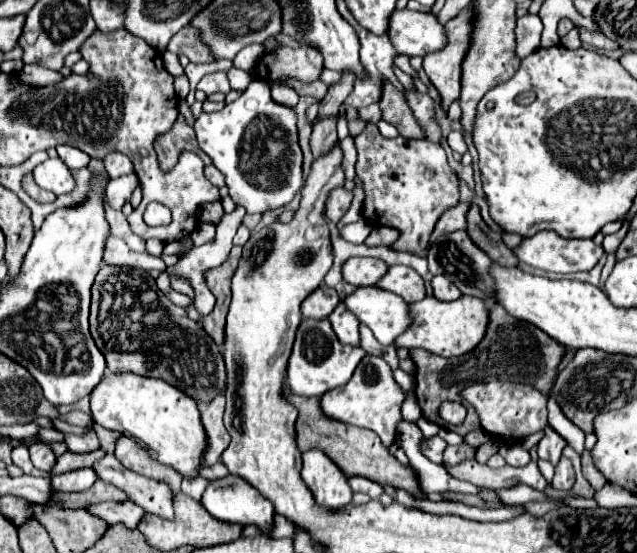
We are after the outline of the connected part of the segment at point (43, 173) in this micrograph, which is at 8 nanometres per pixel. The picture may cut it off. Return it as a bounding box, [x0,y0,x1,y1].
[33,158,75,194]

